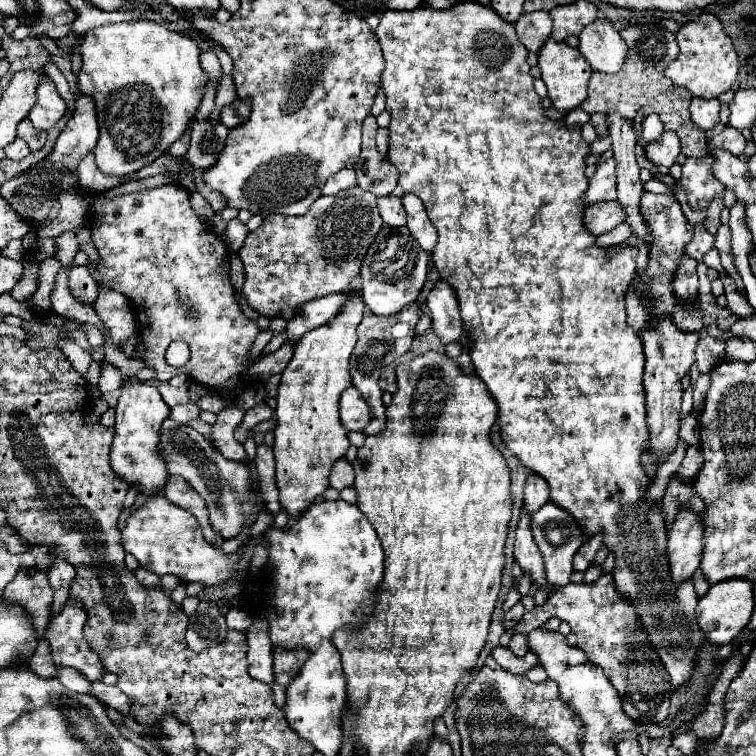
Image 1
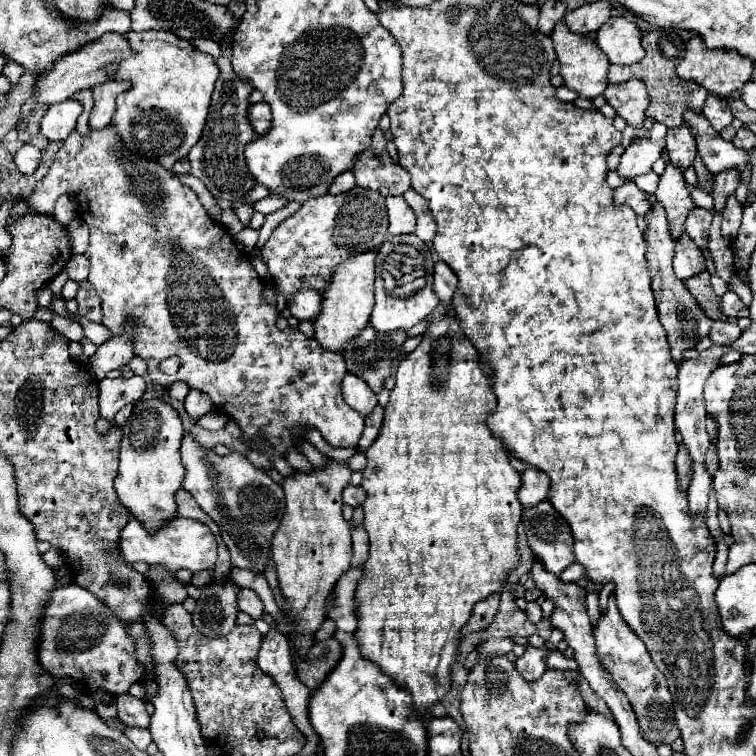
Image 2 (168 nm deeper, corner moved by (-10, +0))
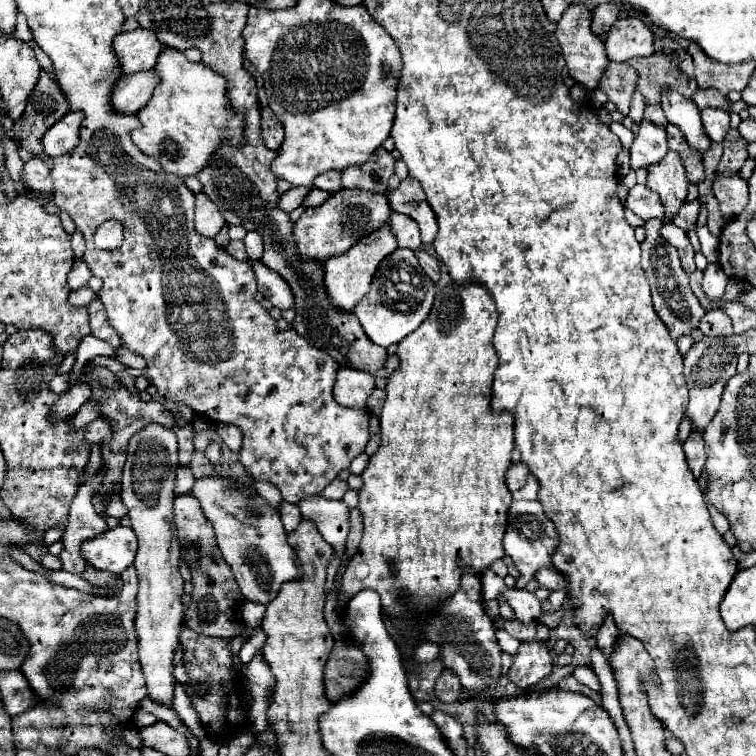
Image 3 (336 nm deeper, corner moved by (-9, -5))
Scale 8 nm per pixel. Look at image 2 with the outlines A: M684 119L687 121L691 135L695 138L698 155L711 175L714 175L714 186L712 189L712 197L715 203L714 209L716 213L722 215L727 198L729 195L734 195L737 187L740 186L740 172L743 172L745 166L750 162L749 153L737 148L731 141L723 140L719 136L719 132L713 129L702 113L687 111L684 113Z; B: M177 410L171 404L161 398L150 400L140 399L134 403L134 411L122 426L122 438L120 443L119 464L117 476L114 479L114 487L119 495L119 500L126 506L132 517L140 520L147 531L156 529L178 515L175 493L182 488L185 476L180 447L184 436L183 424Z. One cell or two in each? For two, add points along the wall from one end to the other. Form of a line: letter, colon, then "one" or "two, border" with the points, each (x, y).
A: two, border (739, 173), (733, 168), (727, 168), (714, 175)
B: one

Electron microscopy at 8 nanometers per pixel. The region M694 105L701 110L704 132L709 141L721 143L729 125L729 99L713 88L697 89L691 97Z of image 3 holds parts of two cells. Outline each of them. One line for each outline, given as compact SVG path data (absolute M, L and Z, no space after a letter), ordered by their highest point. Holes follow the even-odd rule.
M713 88L697 89L691 100L700 110L715 108L729 112L729 99Z
M706 108L701 110L701 120L706 137L714 143L721 143L728 129L731 129L729 112L722 109Z

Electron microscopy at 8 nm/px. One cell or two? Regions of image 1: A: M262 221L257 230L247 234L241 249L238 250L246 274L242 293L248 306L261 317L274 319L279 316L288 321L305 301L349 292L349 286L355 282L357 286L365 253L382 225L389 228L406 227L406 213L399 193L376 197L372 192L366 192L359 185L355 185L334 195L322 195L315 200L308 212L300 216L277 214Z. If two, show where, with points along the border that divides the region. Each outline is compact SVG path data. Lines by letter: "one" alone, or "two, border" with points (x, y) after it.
A: two, border (377, 197), (376, 208), (383, 224)

